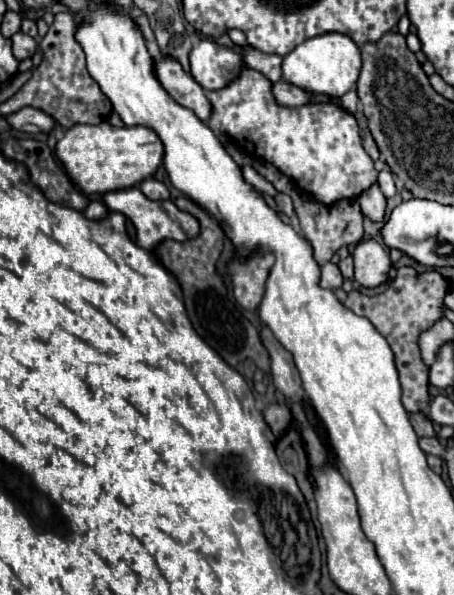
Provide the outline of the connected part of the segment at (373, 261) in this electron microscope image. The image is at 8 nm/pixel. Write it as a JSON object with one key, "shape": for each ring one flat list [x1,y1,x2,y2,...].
{"shape":[[360,241,354,249,354,271,356,281,362,287,378,287,388,279,390,271,388,251,378,241]]}

